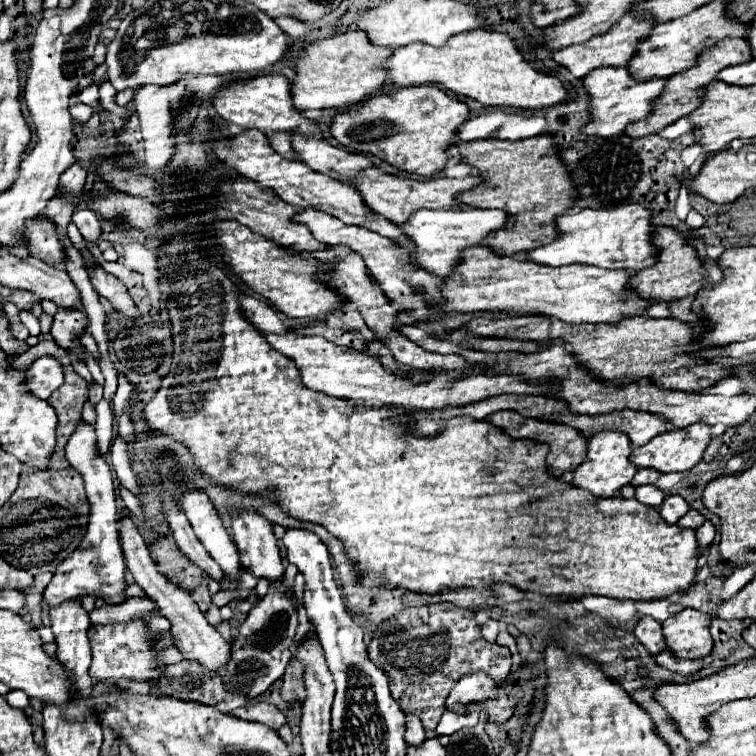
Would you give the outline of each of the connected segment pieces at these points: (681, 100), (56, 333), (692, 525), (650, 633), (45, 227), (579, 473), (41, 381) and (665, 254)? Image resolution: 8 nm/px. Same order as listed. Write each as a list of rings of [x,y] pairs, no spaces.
[[[724,39],[720,43],[716,43],[714,47],[706,49],[700,57],[698,57],[698,65],[678,73],[678,75],[672,75],[666,83],[666,89],[662,91],[662,95],[654,101],[654,107],[652,107],[652,113],[650,117],[646,117],[644,121],[638,121],[638,123],[632,123],[630,129],[626,129],[626,135],[630,137],[646,137],[646,135],[652,135],[652,133],[660,133],[664,127],[676,123],[678,119],[694,113],[694,109],[702,103],[702,93],[706,89],[706,85],[710,85],[712,81],[716,81],[716,75],[724,69],[724,67],[730,67],[730,65],[740,65],[740,63],[746,63],[754,59],[752,55],[752,49],[748,45],[746,39]]]
[[[60,309],[54,315],[54,323],[52,323],[50,335],[62,349],[72,349],[72,351],[76,351],[80,355],[82,351],[72,339],[78,337],[86,329],[86,325],[88,325],[86,313],[76,311],[76,309]]]
[[[690,509],[690,511],[688,511],[684,517],[680,517],[680,521],[678,521],[678,525],[680,525],[682,529],[698,529],[702,523],[704,523],[704,515],[698,513],[696,509]]]
[[[644,615],[638,621],[638,625],[634,629],[634,635],[652,655],[658,655],[662,649],[666,649],[666,643],[664,643],[664,637],[662,637],[662,625],[648,615]]]
[[[38,217],[38,221],[26,221],[26,237],[30,237],[30,245],[26,249],[32,257],[52,265],[66,265],[66,249],[58,237],[56,223],[48,217]]]
[[[598,433],[598,435],[590,437],[588,457],[582,465],[576,467],[572,483],[598,497],[618,495],[620,487],[628,485],[638,471],[638,467],[634,467],[634,463],[630,461],[630,453],[632,453],[632,443],[626,437],[626,433]]]
[[[40,357],[26,371],[28,389],[40,399],[48,399],[52,391],[56,391],[62,385],[62,379],[64,379],[64,369],[60,361],[54,357]]]
[[[656,227],[652,233],[652,243],[658,247],[660,257],[658,263],[650,269],[642,269],[642,273],[634,275],[630,285],[634,291],[638,289],[640,297],[650,297],[654,301],[674,301],[686,295],[696,295],[702,289],[702,259],[696,255],[694,245],[690,243],[690,235],[682,235],[674,227]]]

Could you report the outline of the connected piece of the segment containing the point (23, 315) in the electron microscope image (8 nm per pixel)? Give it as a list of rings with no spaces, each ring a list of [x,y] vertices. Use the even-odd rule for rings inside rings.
[[[20,311],[20,321],[28,327],[30,335],[40,335],[40,325],[38,325],[38,319],[36,319],[30,311]]]

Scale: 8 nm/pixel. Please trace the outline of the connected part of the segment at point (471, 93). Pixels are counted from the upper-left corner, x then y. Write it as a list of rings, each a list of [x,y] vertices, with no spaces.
[[[476,29],[460,33],[448,39],[444,47],[432,47],[426,43],[410,43],[394,49],[394,55],[386,63],[390,71],[390,83],[400,87],[442,83],[456,95],[472,97],[482,105],[492,107],[516,107],[516,109],[548,109],[568,99],[566,87],[558,77],[536,71],[532,63],[524,61],[516,41],[508,33],[496,33],[488,29]]]

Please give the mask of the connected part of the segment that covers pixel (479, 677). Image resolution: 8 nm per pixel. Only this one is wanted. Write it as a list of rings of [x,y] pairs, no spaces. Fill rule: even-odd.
[[[472,673],[462,677],[454,689],[450,691],[446,699],[446,707],[454,713],[464,713],[464,705],[470,701],[484,701],[488,697],[494,697],[502,689],[502,685],[494,683],[486,673]]]

